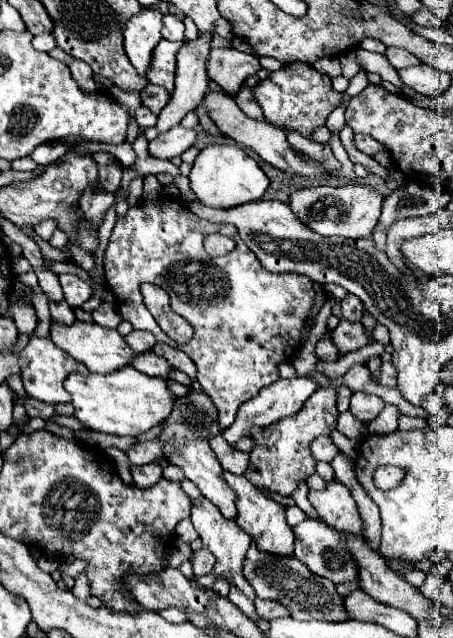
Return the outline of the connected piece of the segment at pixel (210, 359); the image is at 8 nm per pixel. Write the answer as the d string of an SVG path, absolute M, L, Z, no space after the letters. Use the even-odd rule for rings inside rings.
M165 196L165 198L159 198L159 200L145 200L145 202L141 202L139 206L133 206L133 208L125 214L125 218L119 220L119 222L115 224L113 234L111 234L111 238L109 238L109 246L107 246L107 252L105 252L105 262L103 262L103 266L105 266L105 282L107 282L107 286L111 288L111 292L115 294L115 306L117 306L117 312L121 314L121 318L127 320L127 322L133 326L133 330L147 330L147 332L151 332L151 334L155 336L157 342L169 344L169 346L173 346L173 348L177 348L177 350L183 350L183 352L195 362L195 366L197 366L197 382L203 386L203 390L207 392L207 396L213 400L213 404L215 404L215 408L217 408L217 412L219 412L219 428L221 428L221 430L229 428L229 426L233 424L235 414L237 414L237 408L239 408L245 400L255 398L263 386L269 386L269 384L273 384L275 380L279 380L279 364L291 360L295 348L299 348L301 342L303 342L303 328L315 324L315 316L317 316L319 308L325 304L325 300L327 300L325 290L323 290L323 294L321 294L321 286L319 286L317 282L313 282L311 278L303 276L303 274L295 274L295 272L273 274L273 272L267 272L267 270L261 266L261 262L257 260L257 256L255 256L255 254L247 248L247 244L239 238L239 232L237 232L237 228L235 228L233 224L213 224L213 222L207 222L207 220L195 216L195 214L193 214L187 206L183 206L179 200L167 198L167 196ZM209 234L223 234L223 236L233 238L233 240L235 240L235 248L233 248L229 254L225 254L225 256L211 258L211 256L205 252L205 248L203 248L203 240L205 240L205 236L209 236ZM141 282L153 282L153 284L157 284L159 288L163 288L163 290L169 294L169 298L171 298L171 310L177 312L179 316L183 316L183 318L195 328L195 334L193 334L193 338L191 338L187 344L175 344L175 342L157 326L157 322L153 320L153 316L151 316L151 312L147 310L147 306L145 306L145 302L143 302L143 296L141 296L141 292L139 292L139 284L141 284Z

